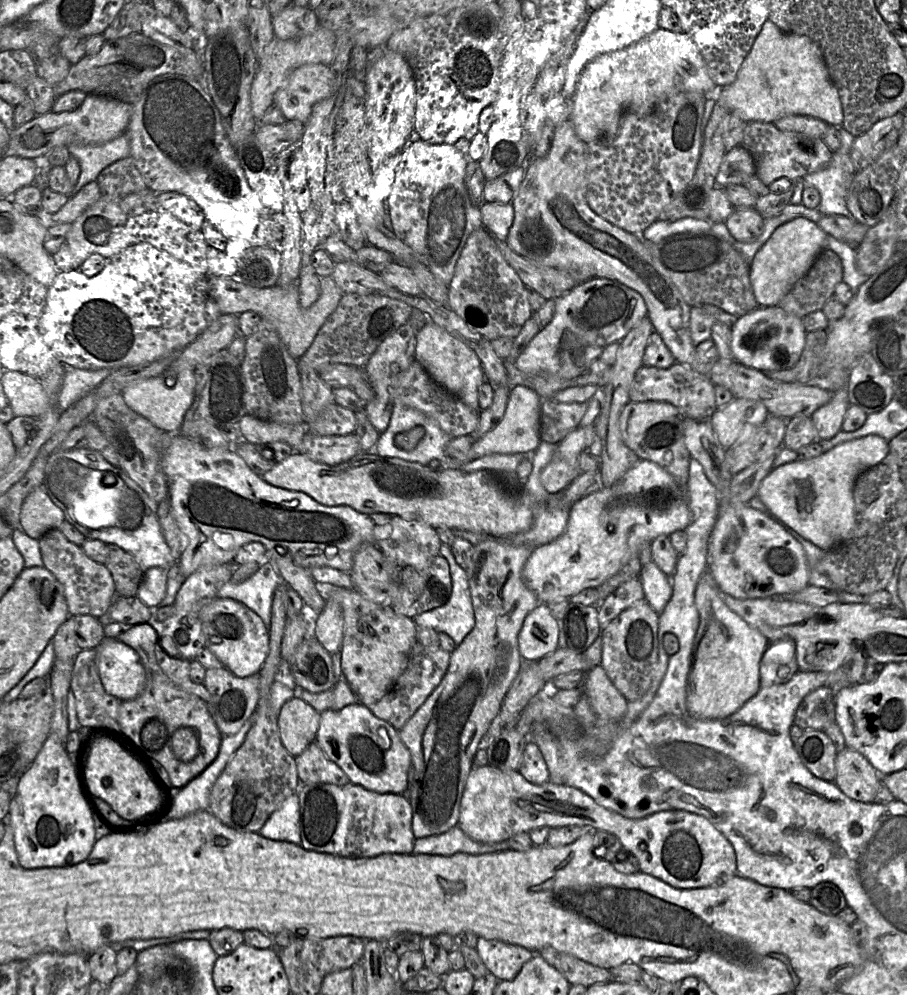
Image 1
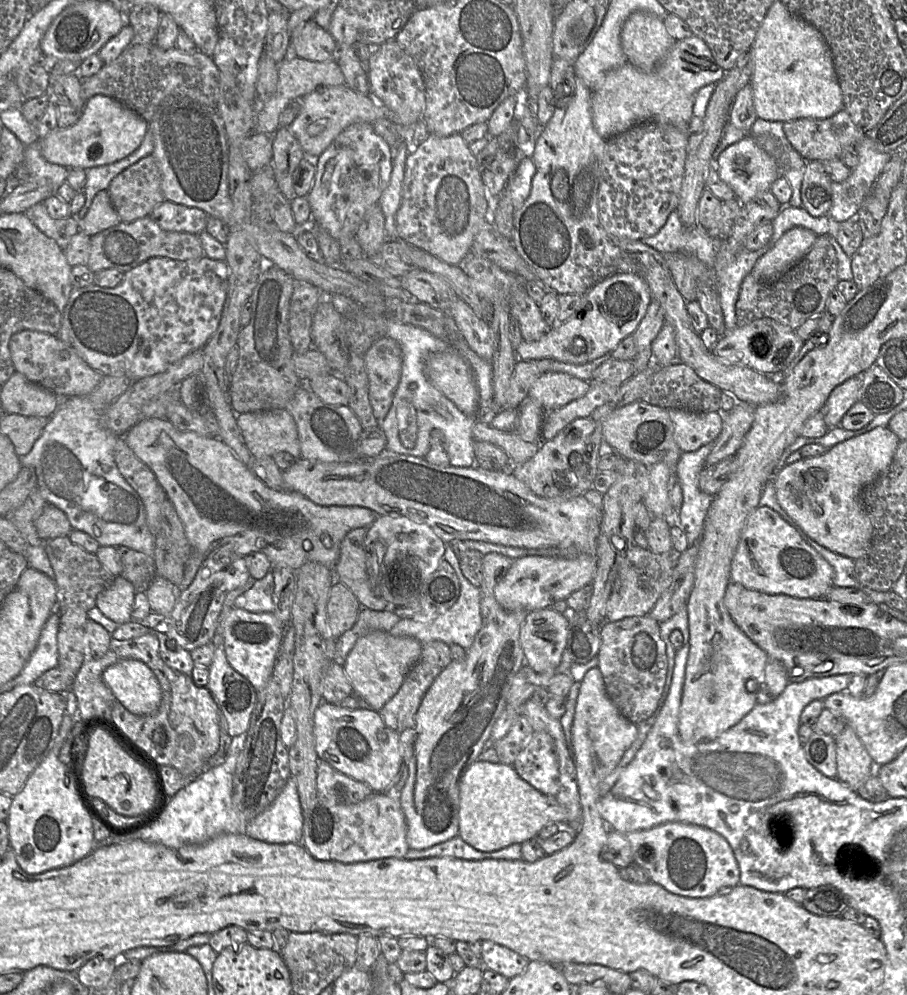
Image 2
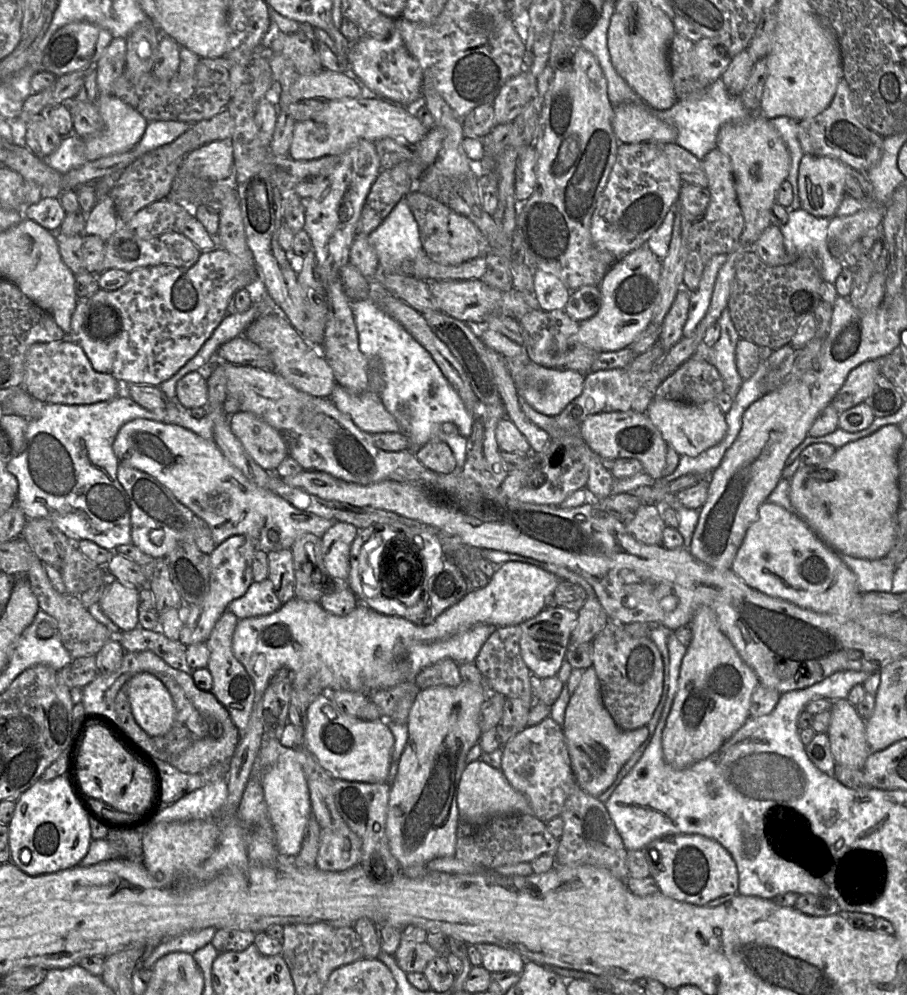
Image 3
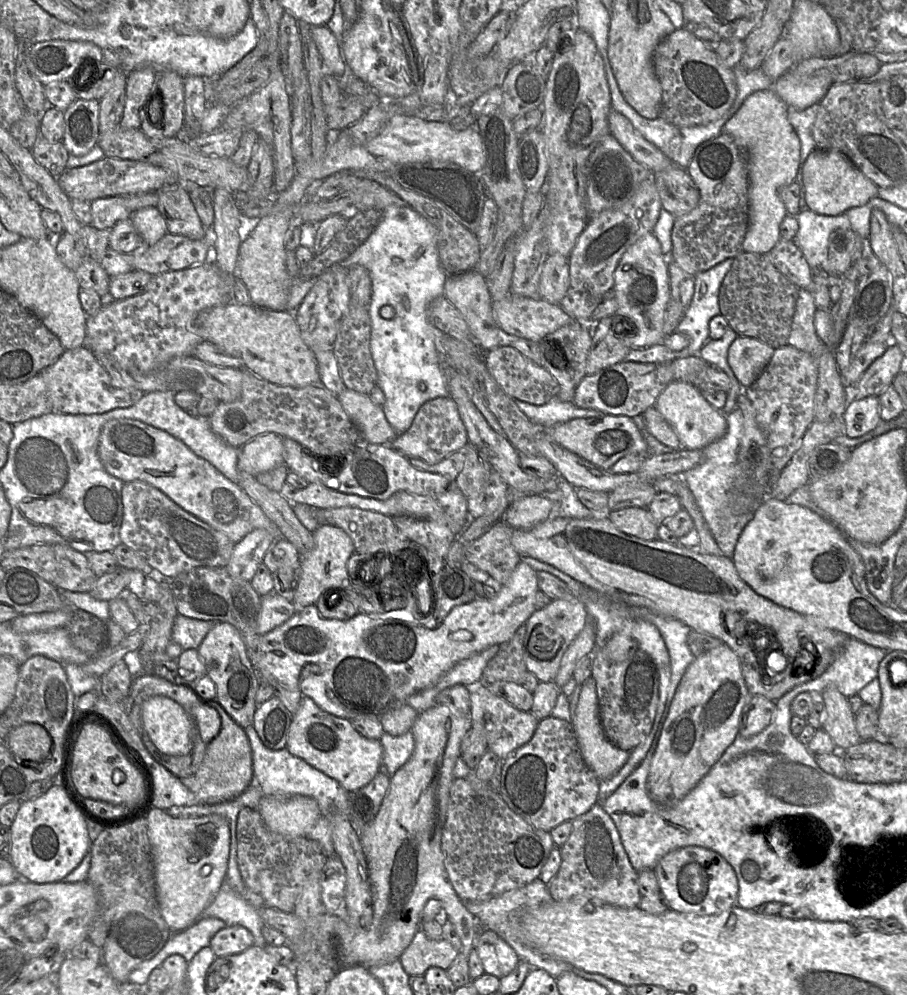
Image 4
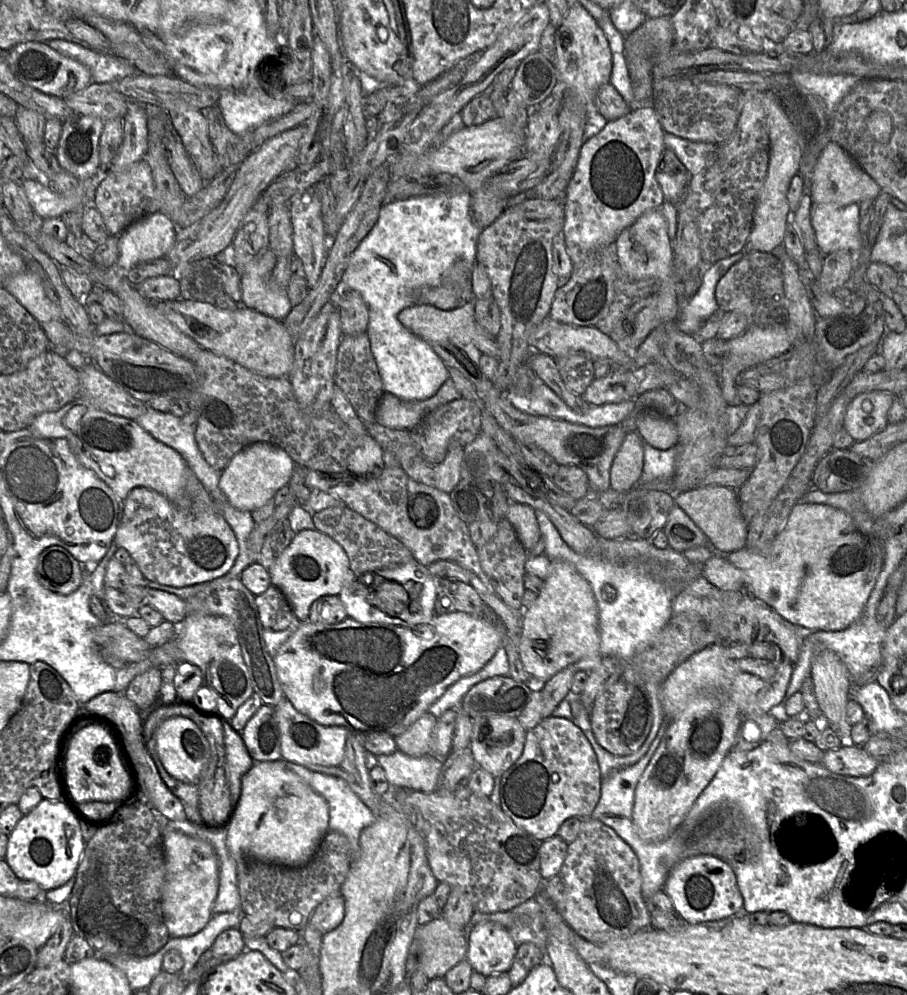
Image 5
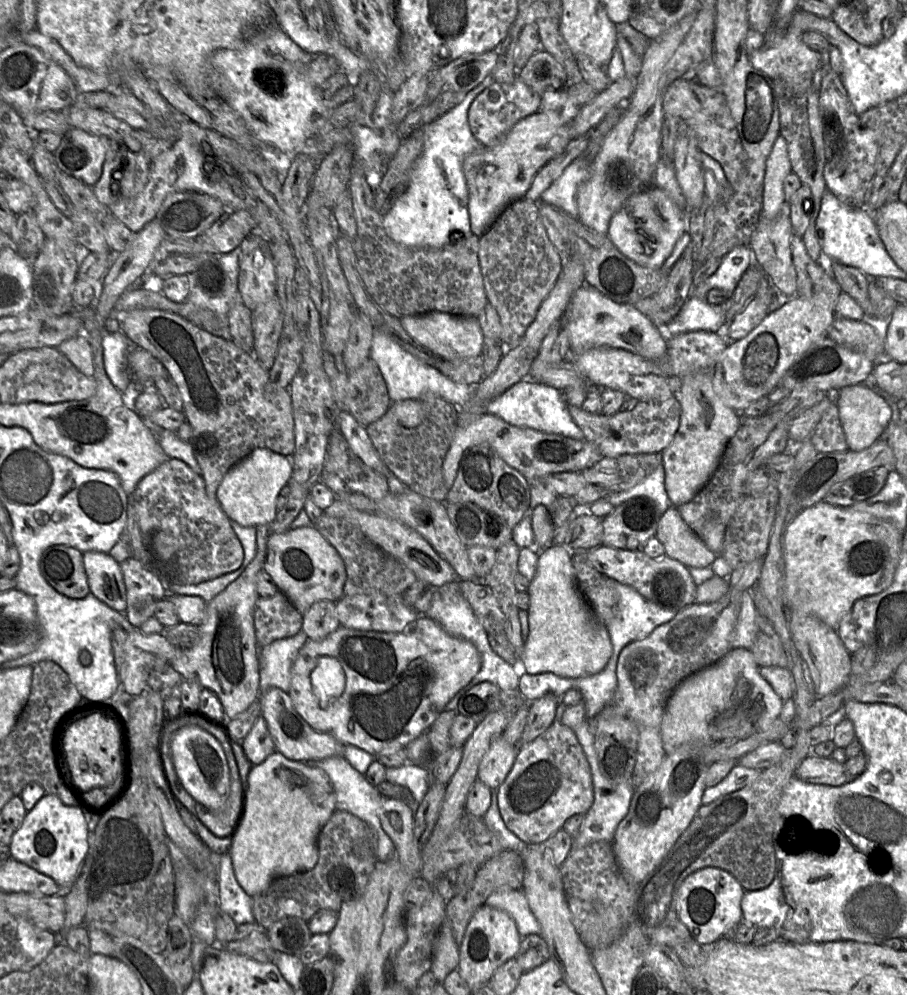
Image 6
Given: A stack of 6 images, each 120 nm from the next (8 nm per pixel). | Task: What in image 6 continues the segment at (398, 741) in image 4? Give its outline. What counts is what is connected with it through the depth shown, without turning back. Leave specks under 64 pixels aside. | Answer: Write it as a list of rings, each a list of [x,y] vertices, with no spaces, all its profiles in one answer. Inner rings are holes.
[[[411,763],[402,767],[385,769],[385,779],[391,783],[408,788],[414,799],[420,803],[428,790],[428,767],[418,767]]]

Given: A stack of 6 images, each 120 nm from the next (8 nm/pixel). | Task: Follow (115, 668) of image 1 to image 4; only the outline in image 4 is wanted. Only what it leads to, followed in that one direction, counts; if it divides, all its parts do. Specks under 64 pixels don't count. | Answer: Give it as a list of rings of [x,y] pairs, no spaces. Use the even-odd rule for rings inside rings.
[[[153,696],[142,705],[145,733],[166,755],[186,755],[192,749],[195,725],[189,713],[166,696]]]

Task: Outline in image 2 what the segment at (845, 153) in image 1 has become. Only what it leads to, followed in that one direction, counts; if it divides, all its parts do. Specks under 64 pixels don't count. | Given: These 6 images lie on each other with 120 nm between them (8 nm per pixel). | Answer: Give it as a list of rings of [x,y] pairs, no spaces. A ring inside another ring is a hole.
[[[865,137],[854,148],[859,158],[858,165],[850,170],[846,180],[832,182],[831,186],[832,205],[828,216],[837,222],[855,218],[891,158],[891,153],[880,152],[875,144]]]

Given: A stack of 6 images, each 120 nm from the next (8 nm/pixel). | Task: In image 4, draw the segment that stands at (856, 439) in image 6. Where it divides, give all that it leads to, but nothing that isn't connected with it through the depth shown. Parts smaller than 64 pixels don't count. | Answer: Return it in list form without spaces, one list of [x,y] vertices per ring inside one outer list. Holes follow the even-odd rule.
[[[869,396],[849,402],[844,412],[846,435],[861,437],[875,429],[881,422],[878,396]]]

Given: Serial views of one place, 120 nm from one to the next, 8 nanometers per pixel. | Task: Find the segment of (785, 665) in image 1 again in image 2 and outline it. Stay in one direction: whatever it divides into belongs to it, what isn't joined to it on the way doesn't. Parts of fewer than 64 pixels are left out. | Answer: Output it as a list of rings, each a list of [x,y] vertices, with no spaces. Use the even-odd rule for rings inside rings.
[[[768,658],[760,685],[758,684],[758,690],[757,685],[752,686],[752,692],[756,693],[756,703],[764,705],[774,701],[788,683],[784,665],[777,660]]]

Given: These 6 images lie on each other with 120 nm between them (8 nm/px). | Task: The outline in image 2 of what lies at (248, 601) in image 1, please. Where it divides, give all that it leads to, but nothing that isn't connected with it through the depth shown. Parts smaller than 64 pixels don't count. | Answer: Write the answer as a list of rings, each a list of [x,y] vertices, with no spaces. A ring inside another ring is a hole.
[[[272,570],[258,580],[252,587],[235,599],[234,606],[251,613],[270,613],[274,611],[274,577]]]

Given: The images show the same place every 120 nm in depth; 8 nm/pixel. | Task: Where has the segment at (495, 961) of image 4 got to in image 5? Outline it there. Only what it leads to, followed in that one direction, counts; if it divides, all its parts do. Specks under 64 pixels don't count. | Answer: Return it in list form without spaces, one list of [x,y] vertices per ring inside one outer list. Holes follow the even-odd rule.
[[[480,922],[469,930],[465,958],[472,969],[484,976],[508,971],[517,944],[506,927],[493,922]]]

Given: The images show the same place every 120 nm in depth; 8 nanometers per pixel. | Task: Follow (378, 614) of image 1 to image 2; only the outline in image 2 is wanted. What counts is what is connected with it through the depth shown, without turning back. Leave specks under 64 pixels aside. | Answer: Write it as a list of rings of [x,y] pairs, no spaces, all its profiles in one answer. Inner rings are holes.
[[[375,631],[357,640],[343,665],[353,694],[374,711],[379,711],[399,691],[411,668],[420,660],[422,644],[413,637]]]

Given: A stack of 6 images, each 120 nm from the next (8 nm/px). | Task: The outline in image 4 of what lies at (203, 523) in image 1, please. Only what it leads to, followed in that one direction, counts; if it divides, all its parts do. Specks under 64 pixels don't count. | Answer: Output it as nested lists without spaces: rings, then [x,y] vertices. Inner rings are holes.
[[[110,420],[101,429],[98,456],[110,475],[123,483],[140,480],[156,487],[185,511],[224,533],[234,543],[259,528],[268,530],[274,537],[282,536],[277,525],[237,482],[224,476],[166,431],[138,420]]]

